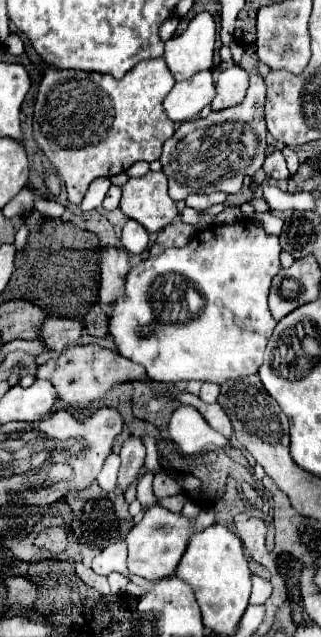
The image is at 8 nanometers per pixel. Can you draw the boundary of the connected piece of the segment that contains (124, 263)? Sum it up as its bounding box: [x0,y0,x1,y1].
[99,246,131,304]

